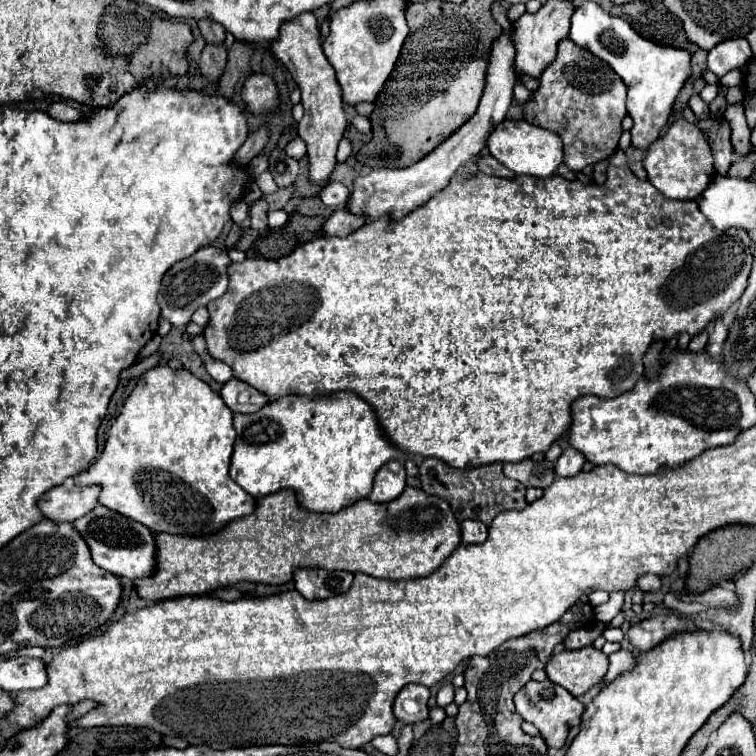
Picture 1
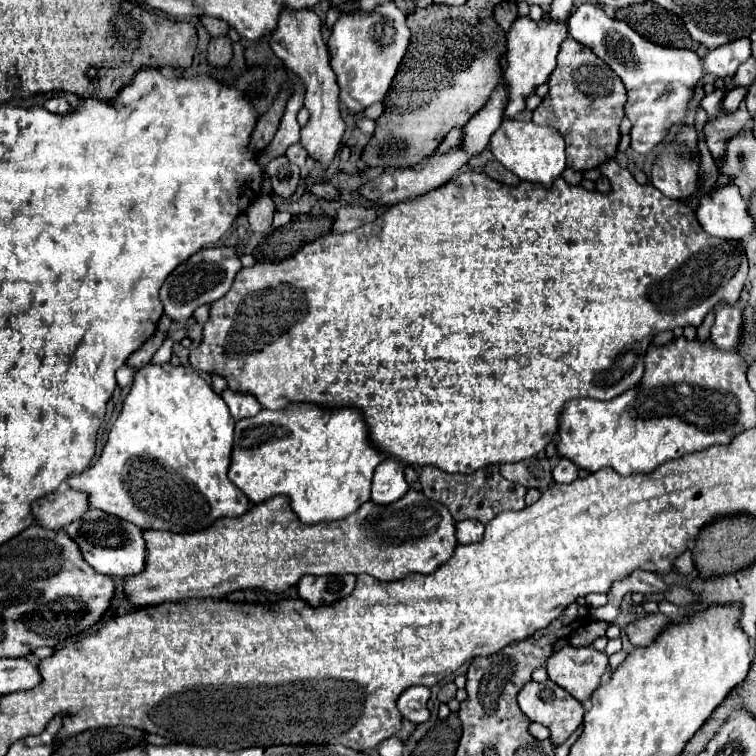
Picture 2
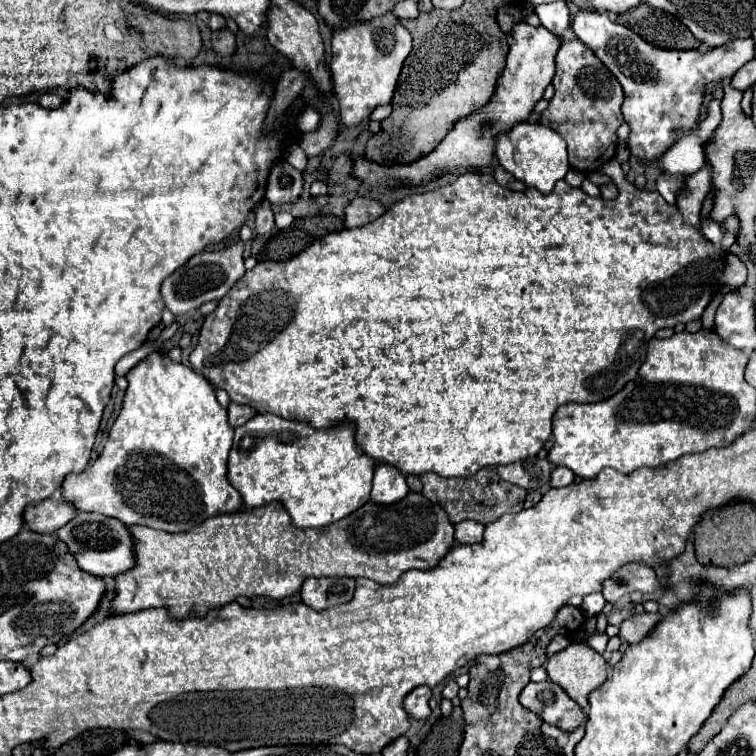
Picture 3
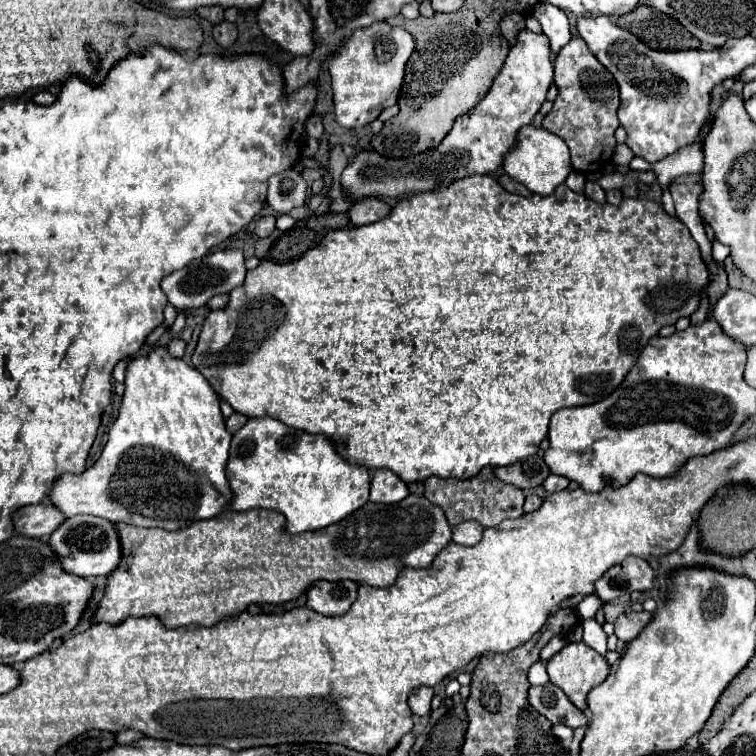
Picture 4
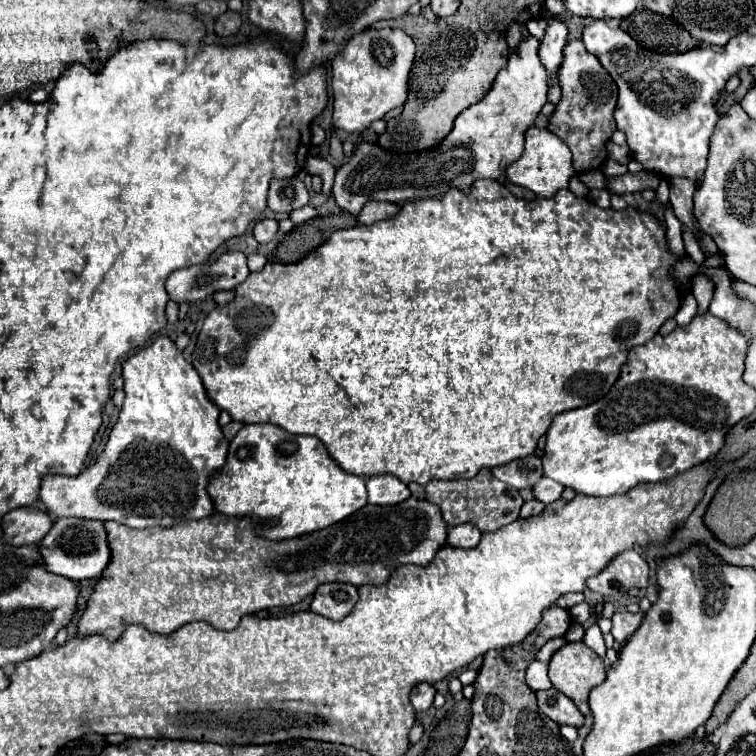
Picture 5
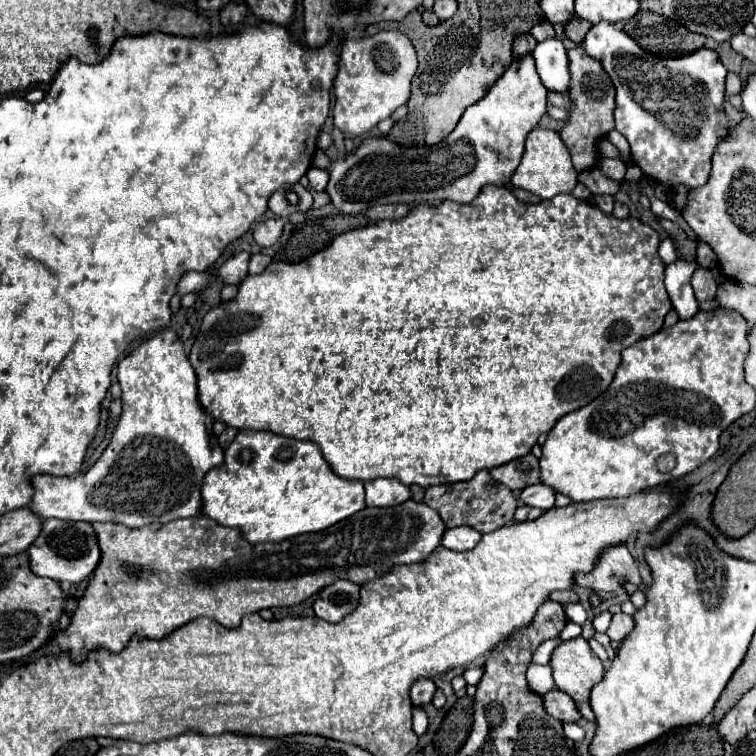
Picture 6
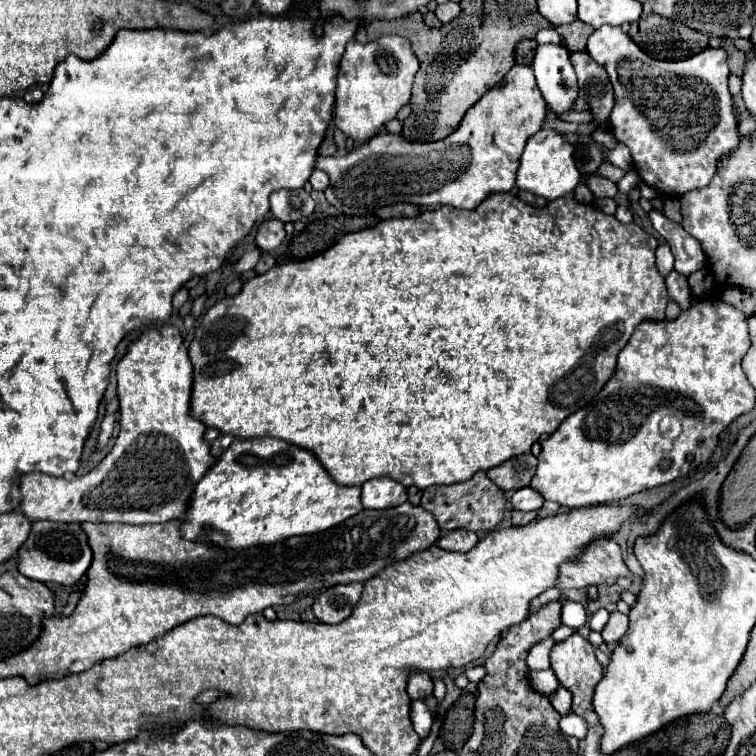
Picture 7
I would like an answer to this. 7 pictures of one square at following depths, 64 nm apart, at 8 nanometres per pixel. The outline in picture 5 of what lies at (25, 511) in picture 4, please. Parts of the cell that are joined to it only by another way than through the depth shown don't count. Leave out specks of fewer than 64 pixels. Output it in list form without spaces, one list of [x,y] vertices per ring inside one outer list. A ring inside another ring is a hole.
[[[24,506],[8,512],[2,520],[4,528],[4,542],[8,544],[36,544],[42,540],[44,534],[48,534],[48,528],[52,528],[52,516],[48,516],[46,510],[40,506]]]

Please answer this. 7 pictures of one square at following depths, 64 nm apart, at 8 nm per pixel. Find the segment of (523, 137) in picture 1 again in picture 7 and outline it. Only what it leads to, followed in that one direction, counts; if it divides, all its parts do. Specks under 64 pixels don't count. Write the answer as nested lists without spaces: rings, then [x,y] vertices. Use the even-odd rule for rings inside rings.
[[[546,128],[538,130],[526,142],[524,154],[520,158],[520,168],[518,168],[518,174],[516,174],[516,186],[532,192],[536,196],[542,196],[546,200],[556,200],[556,198],[570,194],[582,178],[580,170],[574,164],[574,156],[572,156],[574,152],[572,150],[574,148],[568,146],[568,142],[564,140],[564,136],[560,132],[546,130]]]

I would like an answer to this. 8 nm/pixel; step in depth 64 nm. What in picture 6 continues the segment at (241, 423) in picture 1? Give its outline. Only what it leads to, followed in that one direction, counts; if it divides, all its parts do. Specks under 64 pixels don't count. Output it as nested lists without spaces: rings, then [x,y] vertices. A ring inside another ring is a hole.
[[[240,430],[234,442],[224,452],[224,464],[210,470],[202,484],[204,516],[214,518],[224,526],[234,526],[244,532],[248,542],[280,542],[306,532],[320,532],[328,526],[360,512],[364,504],[364,484],[344,480],[330,470],[316,442],[294,440],[274,432]]]

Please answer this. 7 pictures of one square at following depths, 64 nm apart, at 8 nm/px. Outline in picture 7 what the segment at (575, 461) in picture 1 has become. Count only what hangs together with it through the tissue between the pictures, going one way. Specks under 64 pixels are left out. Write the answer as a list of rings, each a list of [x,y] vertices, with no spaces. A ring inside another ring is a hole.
[[[520,488],[512,494],[510,504],[514,510],[540,510],[544,506],[544,498],[540,498],[540,494],[534,488]]]

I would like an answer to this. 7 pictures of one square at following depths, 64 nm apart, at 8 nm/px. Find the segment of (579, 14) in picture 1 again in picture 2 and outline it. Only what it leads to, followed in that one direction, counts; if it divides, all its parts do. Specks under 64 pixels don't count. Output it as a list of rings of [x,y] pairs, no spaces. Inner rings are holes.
[[[580,4],[576,8],[576,12],[568,18],[568,26],[570,26],[570,36],[574,40],[578,40],[582,46],[588,46],[598,58],[602,58],[624,82],[626,90],[628,90],[628,102],[626,102],[626,116],[630,118],[630,122],[634,124],[630,130],[632,136],[632,150],[640,152],[640,154],[648,154],[652,152],[666,136],[670,126],[680,126],[684,116],[686,116],[686,106],[692,98],[692,88],[696,86],[696,82],[702,78],[702,72],[708,70],[714,76],[734,76],[738,66],[742,62],[746,62],[750,58],[750,40],[748,37],[722,44],[720,48],[714,48],[708,52],[708,56],[704,60],[700,60],[692,50],[678,50],[678,48],[664,48],[658,44],[652,44],[648,40],[644,40],[640,34],[636,34],[624,20],[616,20],[606,16],[606,12],[596,6],[596,4]]]

